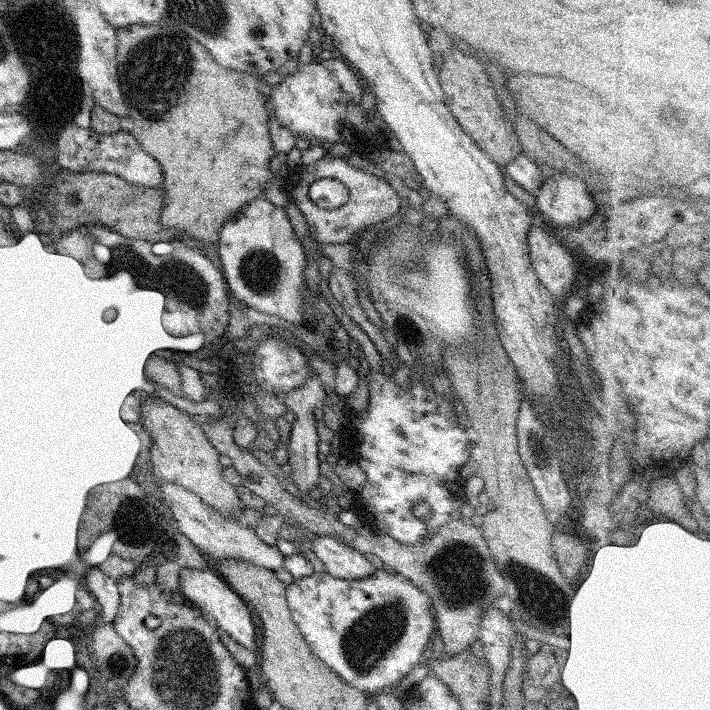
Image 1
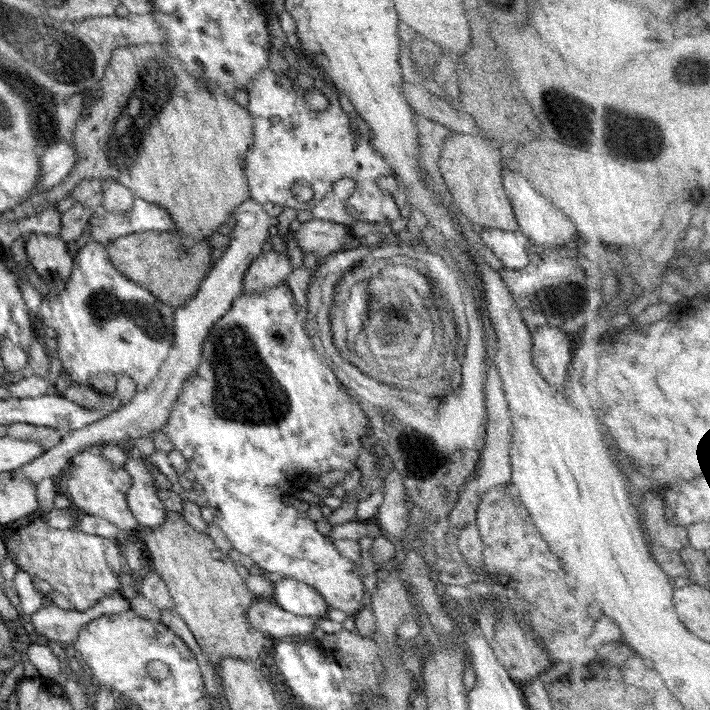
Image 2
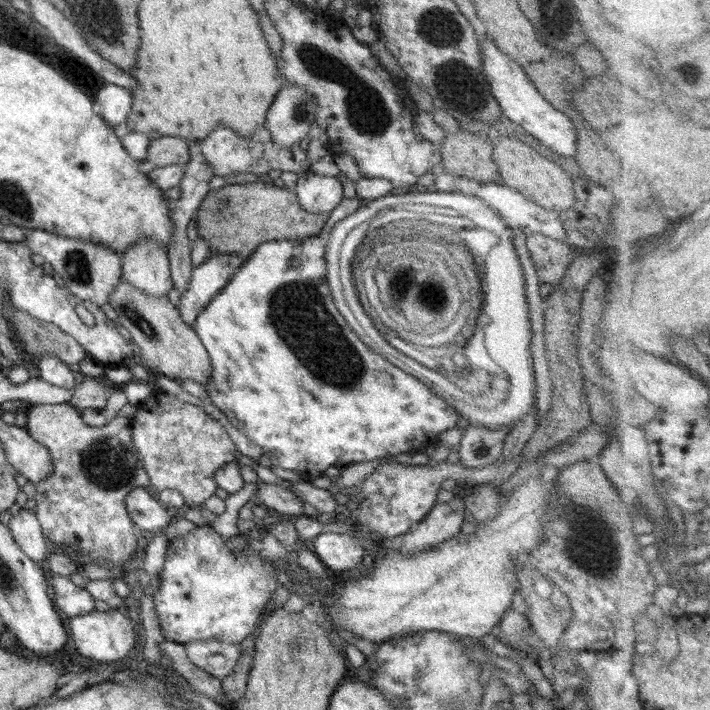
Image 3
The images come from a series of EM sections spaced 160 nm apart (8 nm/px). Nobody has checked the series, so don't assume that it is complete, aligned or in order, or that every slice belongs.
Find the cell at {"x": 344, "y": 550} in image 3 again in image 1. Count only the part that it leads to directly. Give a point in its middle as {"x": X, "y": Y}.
{"x": 341, "y": 561}

